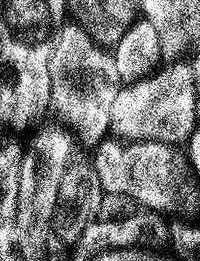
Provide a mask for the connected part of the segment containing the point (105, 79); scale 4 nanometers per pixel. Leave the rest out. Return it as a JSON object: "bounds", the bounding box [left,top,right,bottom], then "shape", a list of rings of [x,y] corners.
{"bounds":[49,21,121,145],"shape":[[[74,21],[64,22],[62,25],[56,26],[52,37],[51,37],[51,52],[49,53],[49,81],[51,82],[51,102],[50,106],[55,107],[56,111],[65,119],[68,128],[73,130],[74,136],[78,139],[80,144],[88,143],[88,145],[94,145],[97,143],[102,143],[104,139],[108,138],[109,132],[111,130],[111,118],[109,117],[109,112],[113,110],[113,101],[117,97],[119,88],[121,86],[121,81],[117,77],[117,68],[113,66],[113,57],[111,56],[111,51],[108,48],[103,47],[99,43],[93,41],[93,37],[89,37],[89,33],[84,27],[79,26],[78,23]]]}

